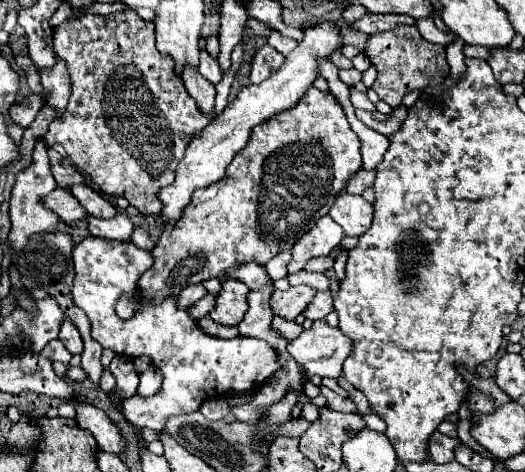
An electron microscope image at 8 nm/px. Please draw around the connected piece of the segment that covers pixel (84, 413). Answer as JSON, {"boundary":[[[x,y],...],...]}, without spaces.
{"boundary":[[[77,404],[75,406],[75,422],[83,430],[89,430],[97,442],[97,446],[105,452],[119,454],[123,450],[123,438],[117,430],[117,426],[109,420],[109,416],[95,408],[93,404]]]}

